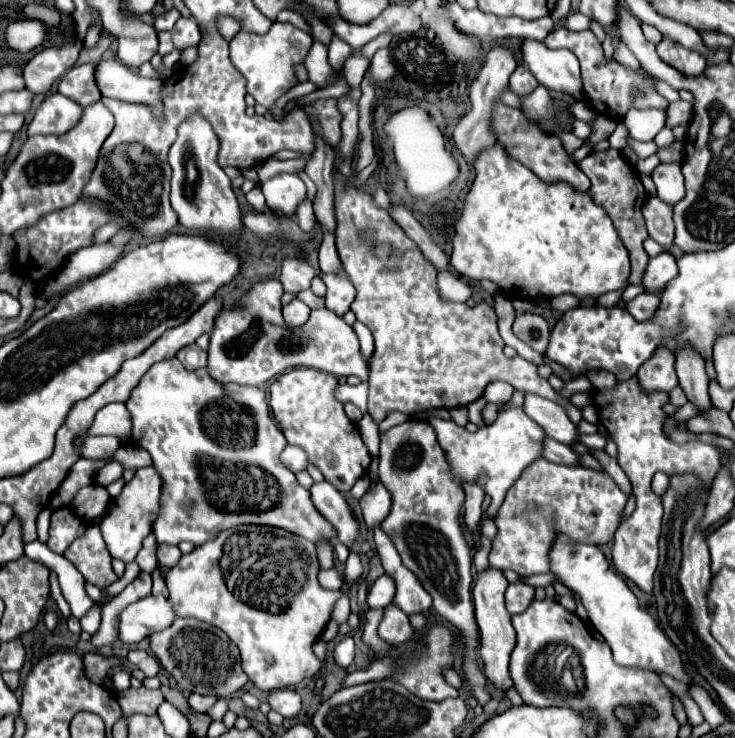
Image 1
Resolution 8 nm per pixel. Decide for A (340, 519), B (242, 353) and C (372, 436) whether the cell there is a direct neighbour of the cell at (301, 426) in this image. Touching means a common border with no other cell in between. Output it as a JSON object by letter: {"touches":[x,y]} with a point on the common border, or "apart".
{"A":{"touches":[334,486]},"B":{"touches":[307,367]},"C":{"touches":[363,440]}}

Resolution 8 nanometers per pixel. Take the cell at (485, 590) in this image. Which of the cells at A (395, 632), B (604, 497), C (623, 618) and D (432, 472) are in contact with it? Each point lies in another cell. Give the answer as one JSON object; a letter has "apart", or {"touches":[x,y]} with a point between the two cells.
{"A":"apart","B":{"touches":[496,568]},"C":"apart","D":{"touches":[478,632]}}

